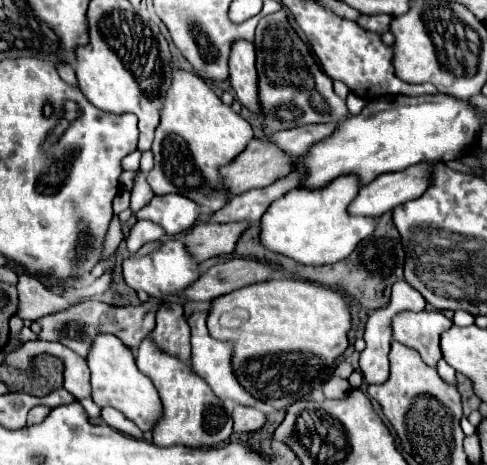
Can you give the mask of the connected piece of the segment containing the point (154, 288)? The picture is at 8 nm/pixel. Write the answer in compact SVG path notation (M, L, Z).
M170 240L170 242L162 242L154 252L146 254L146 256L138 256L138 258L126 258L122 262L122 270L124 270L124 280L130 288L134 290L144 290L150 296L158 296L158 298L168 298L170 302L178 302L182 304L182 300L174 298L176 290L182 290L186 286L190 286L198 276L198 264L194 264L194 260L190 260L186 248L182 242Z

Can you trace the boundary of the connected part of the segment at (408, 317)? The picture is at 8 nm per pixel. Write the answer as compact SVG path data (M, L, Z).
M422 310L422 312L398 312L392 318L392 338L418 350L428 366L436 366L442 358L440 334L452 326L442 312Z

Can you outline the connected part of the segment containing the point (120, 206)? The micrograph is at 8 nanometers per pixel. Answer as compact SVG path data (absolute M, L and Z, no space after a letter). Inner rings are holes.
M121 190L115 196L113 200L113 212L115 215L119 215L122 211L130 207L131 192L127 190Z

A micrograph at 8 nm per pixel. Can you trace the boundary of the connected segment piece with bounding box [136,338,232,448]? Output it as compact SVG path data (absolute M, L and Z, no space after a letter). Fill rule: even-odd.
M144 338L136 352L136 364L138 370L152 380L162 402L162 418L156 428L152 428L152 438L156 446L184 444L190 448L214 448L230 438L230 414L226 412L224 404L214 396L210 386L196 374L192 374L186 362L180 362L174 356L160 352L156 346L152 346L152 340Z

